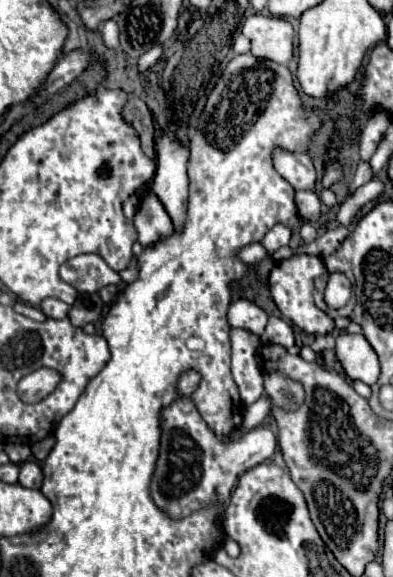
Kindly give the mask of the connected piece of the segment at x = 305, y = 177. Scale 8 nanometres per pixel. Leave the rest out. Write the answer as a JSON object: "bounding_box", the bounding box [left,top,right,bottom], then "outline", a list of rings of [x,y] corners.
{"bounding_box":[271,147,317,189],"outline":[[[275,147],[271,157],[275,171],[283,179],[287,179],[293,185],[293,189],[313,189],[313,185],[317,183],[317,173],[307,153],[291,153],[281,147]]]}

